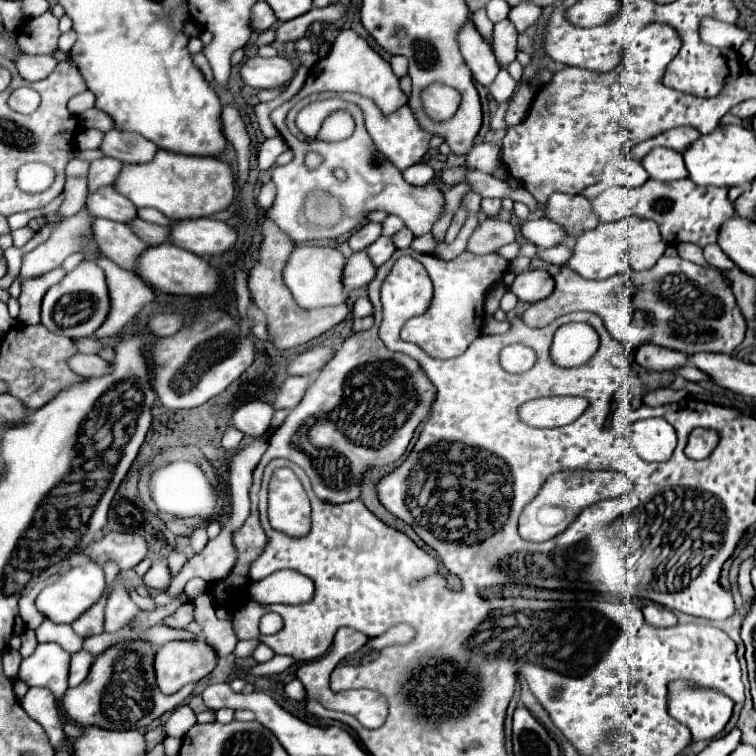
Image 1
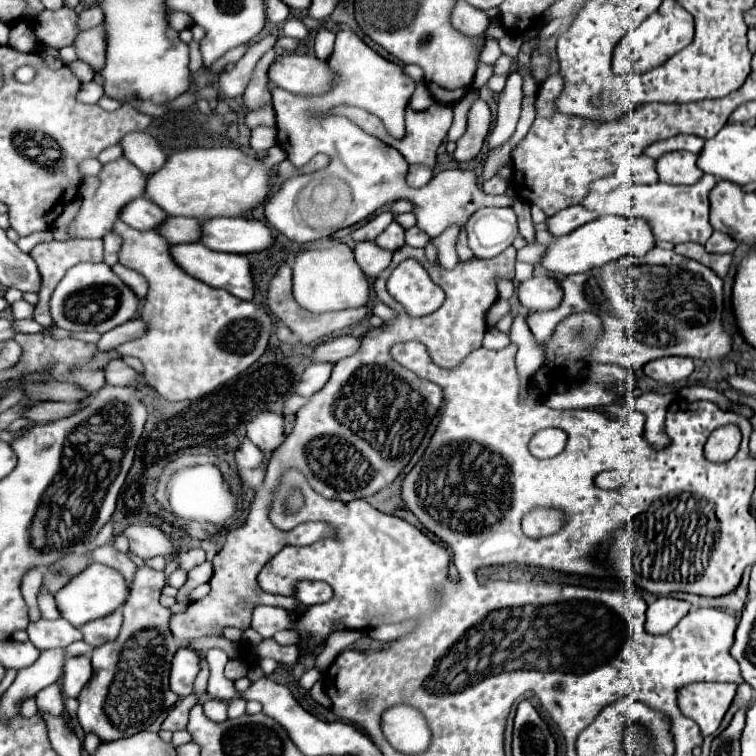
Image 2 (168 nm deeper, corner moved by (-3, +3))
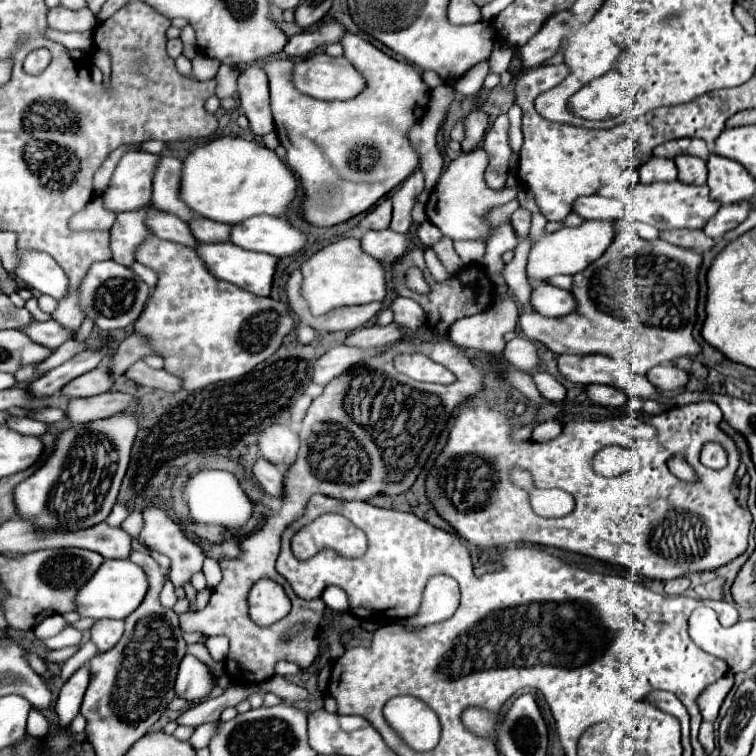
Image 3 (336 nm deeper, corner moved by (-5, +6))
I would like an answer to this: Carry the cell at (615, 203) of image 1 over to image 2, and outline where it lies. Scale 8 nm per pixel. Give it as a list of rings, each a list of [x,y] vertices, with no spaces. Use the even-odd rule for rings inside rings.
[[[704,175],[694,185],[670,185],[670,183],[652,183],[652,185],[620,185],[604,199],[604,211],[610,215],[624,215],[632,219],[646,219],[652,225],[652,231],[658,241],[670,243],[700,243],[704,245],[714,233],[708,223],[708,195],[718,183],[714,175]]]

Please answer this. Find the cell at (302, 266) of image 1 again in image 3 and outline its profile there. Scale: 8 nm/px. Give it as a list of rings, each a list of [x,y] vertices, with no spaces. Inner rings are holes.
[[[344,238],[326,246],[324,250],[316,252],[304,266],[302,266],[304,282],[302,282],[302,296],[306,296],[312,314],[326,314],[340,306],[356,306],[368,304],[374,300],[386,298],[386,270],[380,260],[366,254],[360,248],[360,240]]]

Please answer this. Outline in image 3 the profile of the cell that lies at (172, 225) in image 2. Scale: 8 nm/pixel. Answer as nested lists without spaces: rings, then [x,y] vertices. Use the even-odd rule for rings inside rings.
[[[194,218],[190,222],[192,234],[202,242],[228,242],[230,240],[230,232],[234,226],[230,224],[222,224],[222,222],[214,222],[208,218]]]

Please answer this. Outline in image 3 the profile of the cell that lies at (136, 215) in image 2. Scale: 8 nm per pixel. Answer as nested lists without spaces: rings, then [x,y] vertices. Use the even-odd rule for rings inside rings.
[[[150,206],[146,224],[150,226],[150,230],[158,238],[172,240],[172,242],[178,242],[178,244],[184,244],[184,246],[190,246],[190,248],[198,248],[198,244],[200,244],[198,240],[194,240],[194,236],[190,236],[190,226],[174,214],[166,214],[166,212],[154,210]]]

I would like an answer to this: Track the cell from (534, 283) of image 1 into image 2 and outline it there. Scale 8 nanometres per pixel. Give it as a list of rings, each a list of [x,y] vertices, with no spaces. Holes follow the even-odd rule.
[[[534,275],[520,283],[518,287],[520,303],[526,305],[530,311],[548,311],[558,307],[562,301],[562,287],[556,279],[548,275]]]

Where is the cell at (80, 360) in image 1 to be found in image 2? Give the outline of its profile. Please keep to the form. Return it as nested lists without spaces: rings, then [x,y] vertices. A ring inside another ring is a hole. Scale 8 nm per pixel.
[[[112,359],[112,363],[108,363],[108,367],[104,367],[104,377],[108,385],[132,385],[136,389],[142,389],[146,383],[142,381],[142,377],[128,367],[122,359]]]

